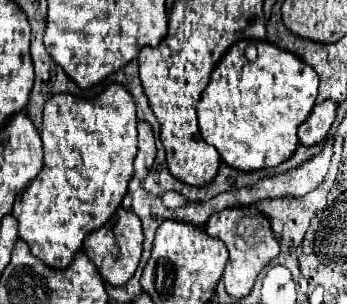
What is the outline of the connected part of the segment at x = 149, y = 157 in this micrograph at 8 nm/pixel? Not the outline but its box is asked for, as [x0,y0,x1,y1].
[134,122,156,180]

